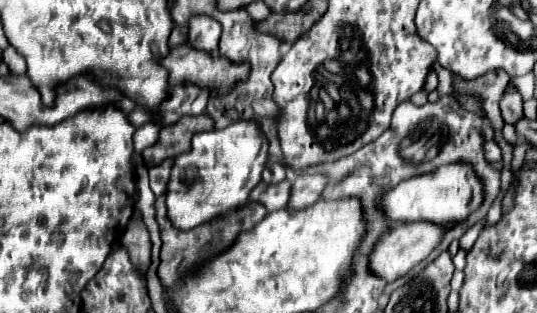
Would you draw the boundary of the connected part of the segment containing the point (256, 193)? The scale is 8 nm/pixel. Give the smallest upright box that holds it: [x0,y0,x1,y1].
[247,179,291,213]

